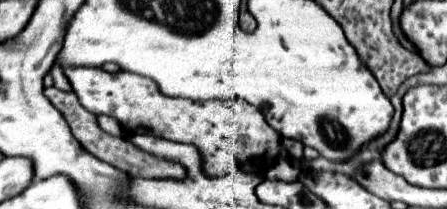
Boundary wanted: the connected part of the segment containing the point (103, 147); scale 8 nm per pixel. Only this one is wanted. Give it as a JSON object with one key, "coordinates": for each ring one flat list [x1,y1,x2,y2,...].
{"coordinates":[[51,86,51,88,45,88,45,96,47,96,49,102,63,114,63,118,67,120,67,124,69,124,73,136,79,140,79,144,81,144,89,154,97,156,99,160,109,162,111,166,115,166,115,168,119,168,119,170,123,170,123,172,127,172,129,176,135,176,135,178,169,178,169,180,183,180,183,178,187,178,187,170,185,170,181,164,171,162,171,160,155,158,155,156,151,156,151,154,139,150,137,146,133,146,133,144,131,144,129,140,125,140,125,138,115,138,115,136,105,134,105,132,97,126,97,118,95,118,91,112,87,112,87,110,79,104,79,98,77,98,77,94,75,94,73,90,63,92,63,90]]}

